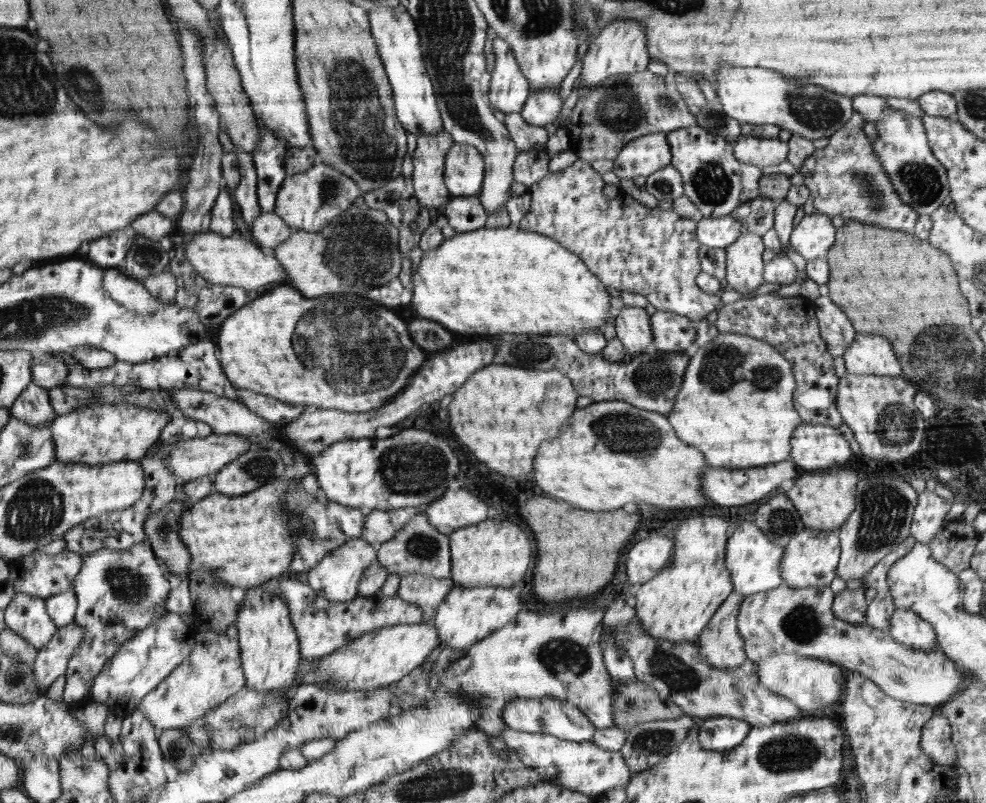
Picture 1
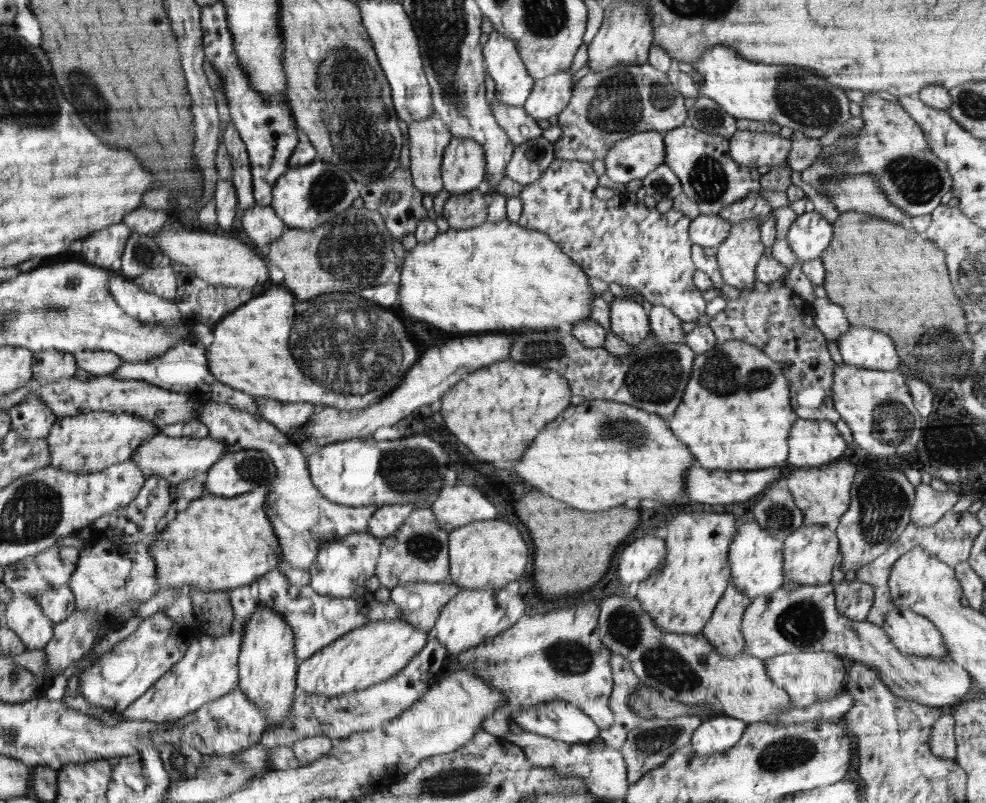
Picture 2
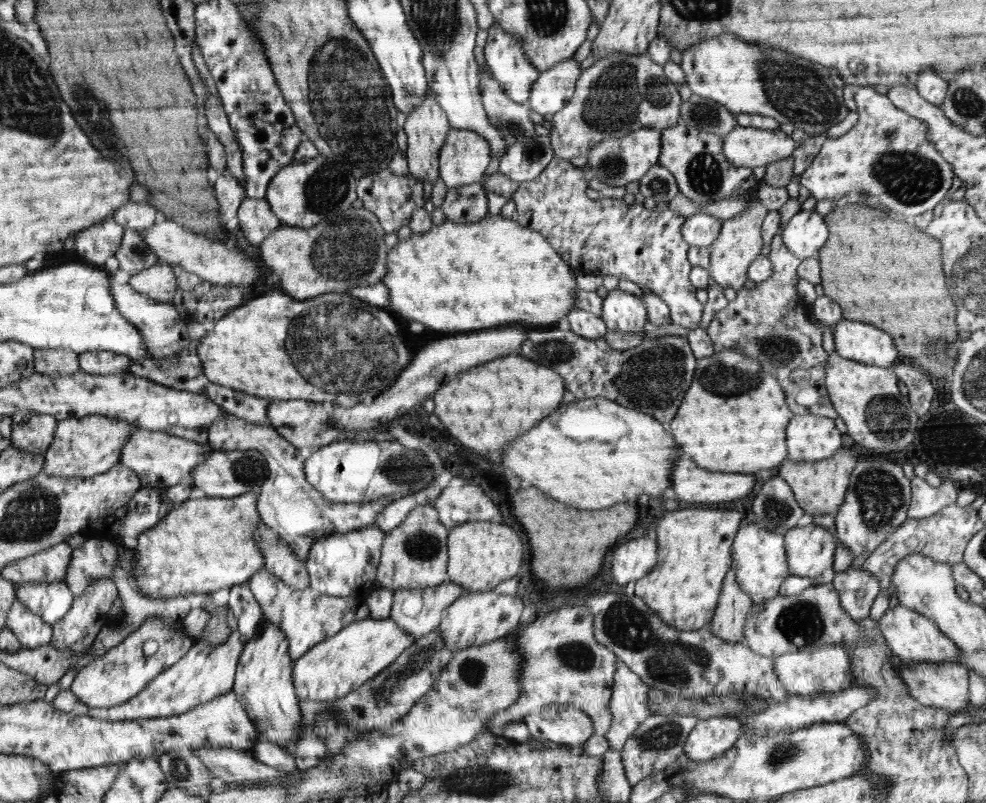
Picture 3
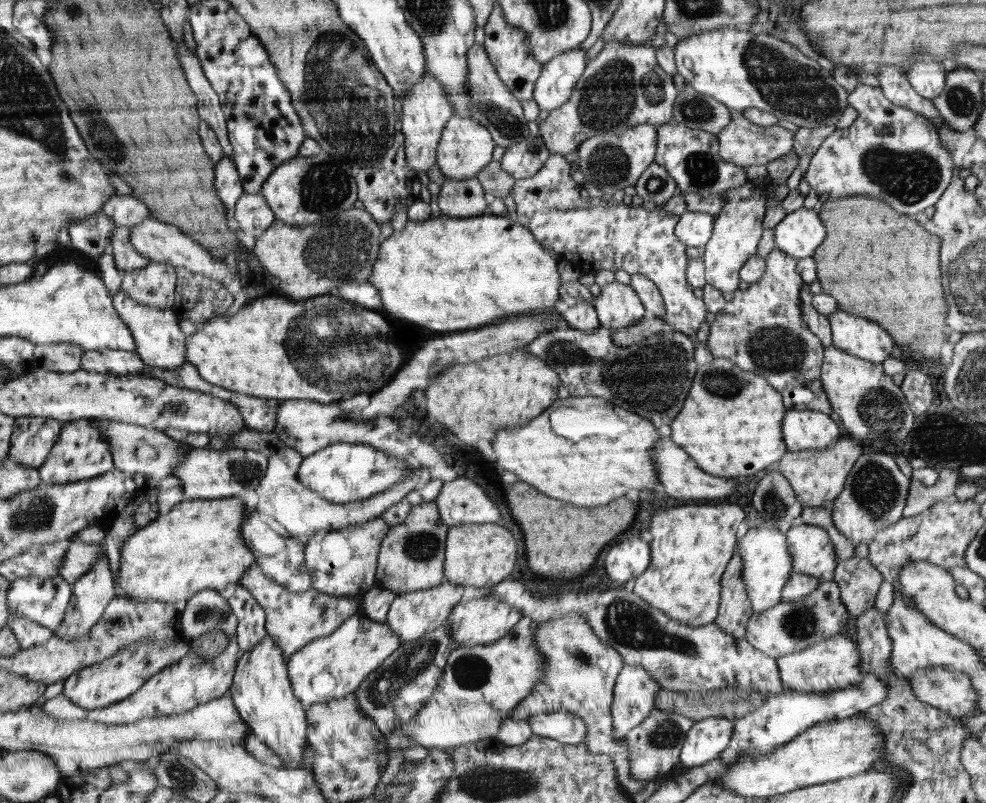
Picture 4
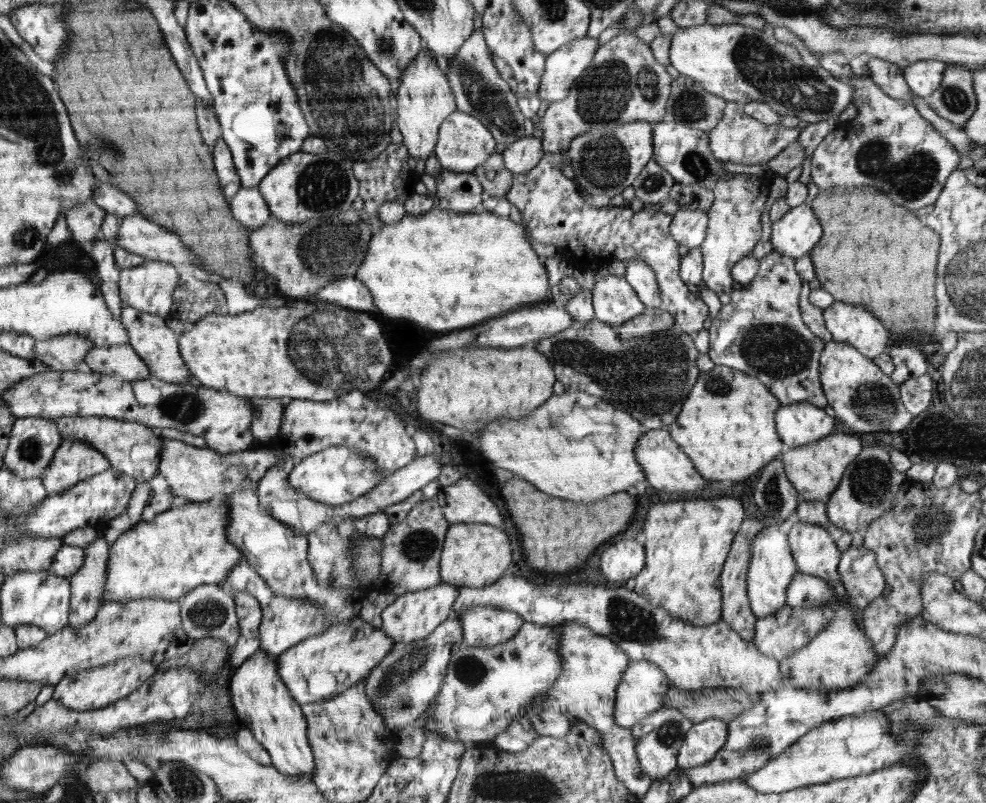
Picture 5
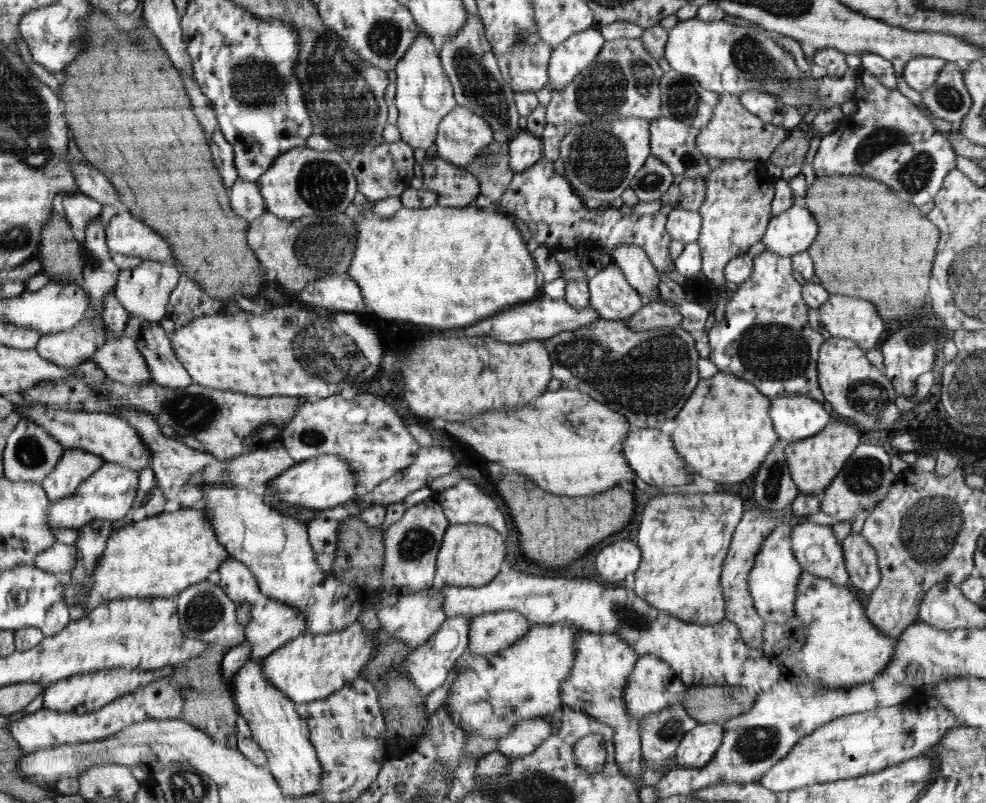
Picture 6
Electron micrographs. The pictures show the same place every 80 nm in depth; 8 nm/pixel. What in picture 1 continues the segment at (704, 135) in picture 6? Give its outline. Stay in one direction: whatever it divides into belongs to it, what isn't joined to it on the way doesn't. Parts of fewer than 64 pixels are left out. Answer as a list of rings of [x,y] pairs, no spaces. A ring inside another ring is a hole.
[[[740,135],[733,143],[733,155],[758,167],[776,166],[787,160],[788,143],[778,139]]]

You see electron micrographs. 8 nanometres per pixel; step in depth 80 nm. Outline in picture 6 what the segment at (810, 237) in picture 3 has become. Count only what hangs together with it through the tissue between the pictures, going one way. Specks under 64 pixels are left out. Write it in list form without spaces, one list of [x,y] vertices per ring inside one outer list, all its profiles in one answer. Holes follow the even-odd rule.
[[[793,204],[786,212],[771,218],[761,242],[768,251],[791,257],[806,251],[817,232],[818,226],[808,208]]]

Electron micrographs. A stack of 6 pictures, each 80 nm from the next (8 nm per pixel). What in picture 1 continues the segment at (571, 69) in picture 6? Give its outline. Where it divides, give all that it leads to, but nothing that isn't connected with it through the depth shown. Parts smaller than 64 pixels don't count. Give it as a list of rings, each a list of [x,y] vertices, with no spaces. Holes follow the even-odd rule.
[[[545,88],[528,95],[520,114],[528,124],[544,127],[546,124],[557,123],[563,98],[560,88]]]

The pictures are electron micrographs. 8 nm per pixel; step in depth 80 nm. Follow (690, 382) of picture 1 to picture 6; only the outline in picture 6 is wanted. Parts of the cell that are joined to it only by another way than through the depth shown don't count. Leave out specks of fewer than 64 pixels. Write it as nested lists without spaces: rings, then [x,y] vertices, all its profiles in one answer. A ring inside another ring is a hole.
[[[718,371],[712,378],[702,378],[678,416],[671,436],[676,452],[700,476],[714,482],[742,482],[758,470],[764,456],[772,452],[778,435],[770,418],[771,399],[751,382]]]

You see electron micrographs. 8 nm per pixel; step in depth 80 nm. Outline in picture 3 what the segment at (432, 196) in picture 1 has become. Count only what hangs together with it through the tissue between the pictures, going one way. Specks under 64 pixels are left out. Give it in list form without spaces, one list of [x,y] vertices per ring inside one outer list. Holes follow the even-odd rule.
[[[428,86],[423,101],[419,107],[415,108],[407,118],[404,124],[404,130],[407,134],[407,165],[410,172],[420,179],[423,184],[432,182],[435,184],[439,176],[439,152],[446,140],[449,128],[449,118],[446,116],[444,109],[437,103],[433,90]]]

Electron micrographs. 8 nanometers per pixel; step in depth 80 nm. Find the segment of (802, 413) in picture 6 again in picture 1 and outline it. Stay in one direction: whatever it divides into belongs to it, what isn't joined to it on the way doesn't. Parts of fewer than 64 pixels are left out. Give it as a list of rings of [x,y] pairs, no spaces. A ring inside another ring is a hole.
[[[802,423],[792,434],[791,459],[802,471],[830,471],[845,467],[853,452],[836,428]]]

